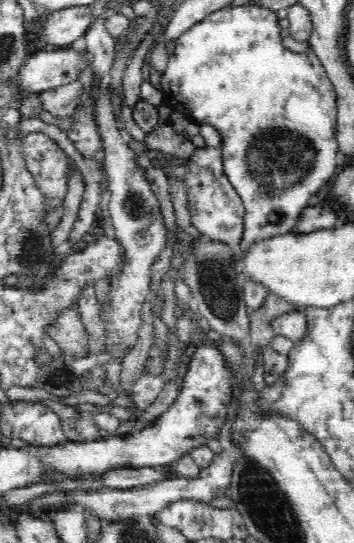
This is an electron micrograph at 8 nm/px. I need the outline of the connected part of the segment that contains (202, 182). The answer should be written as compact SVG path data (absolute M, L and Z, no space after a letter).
M203 144L202 148L195 146L195 152L191 152L187 160L174 154L161 153L161 156L155 156L150 162L150 166L160 168L167 179L173 177L183 183L188 197L186 207L190 213L191 224L202 235L209 236L210 240L223 242L235 253L239 253L244 233L245 207L225 174L221 149Z

